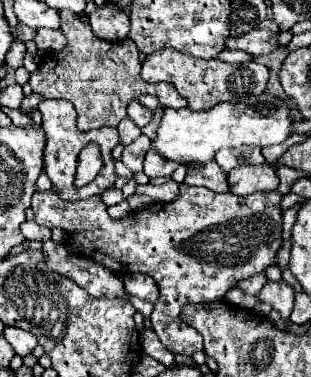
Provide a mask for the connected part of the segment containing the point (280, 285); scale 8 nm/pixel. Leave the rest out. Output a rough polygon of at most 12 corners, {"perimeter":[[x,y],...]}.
{"perimeter":[[267,282],[259,300],[269,302],[283,318],[293,308],[293,288]]}

